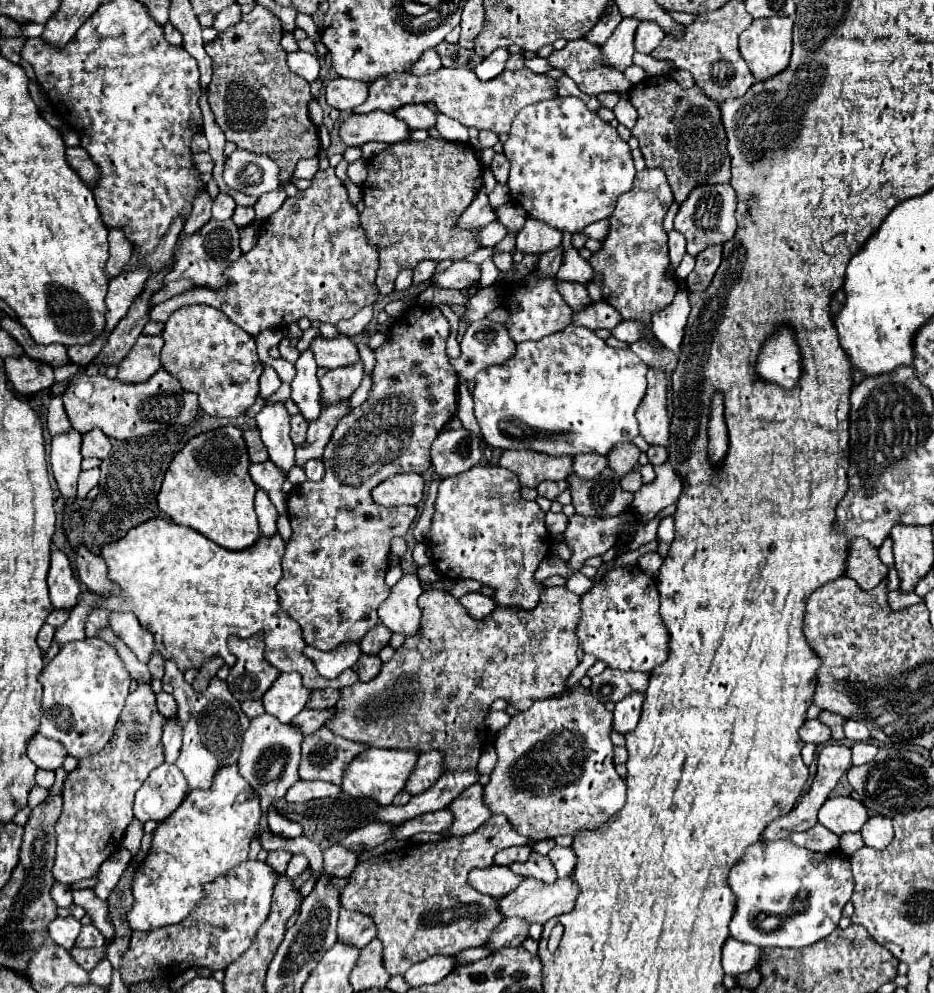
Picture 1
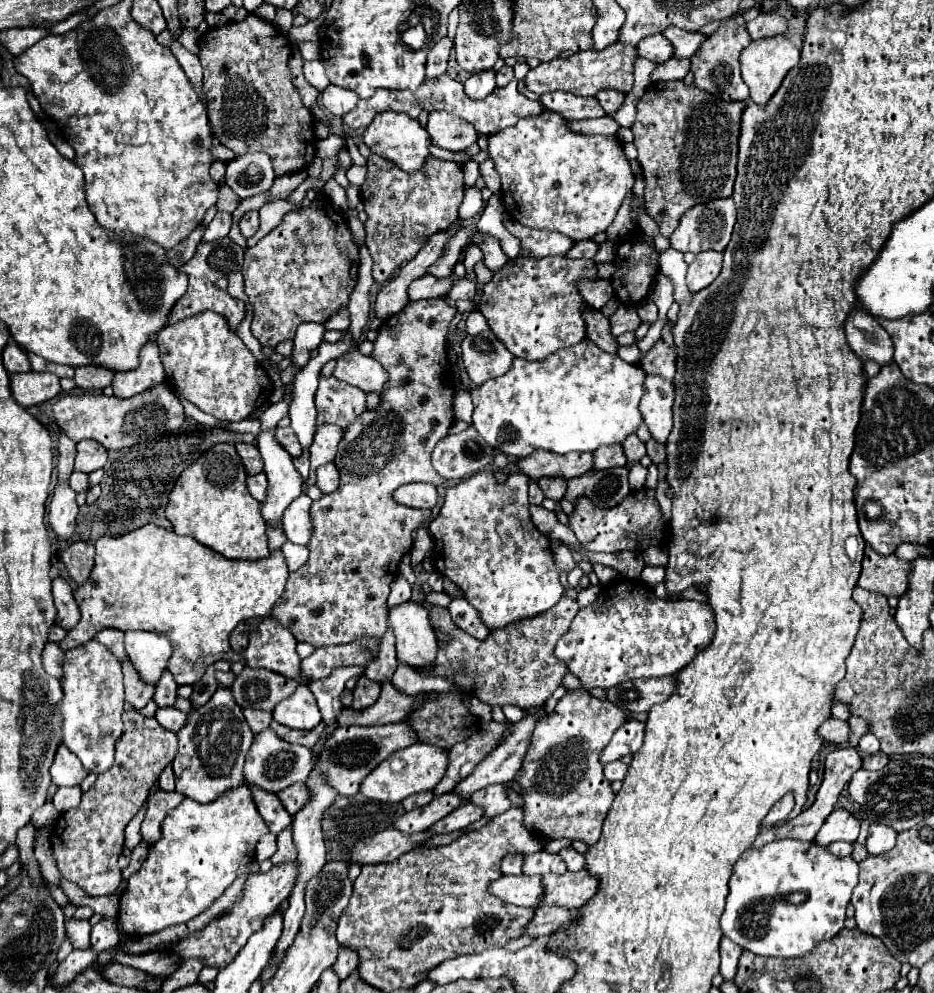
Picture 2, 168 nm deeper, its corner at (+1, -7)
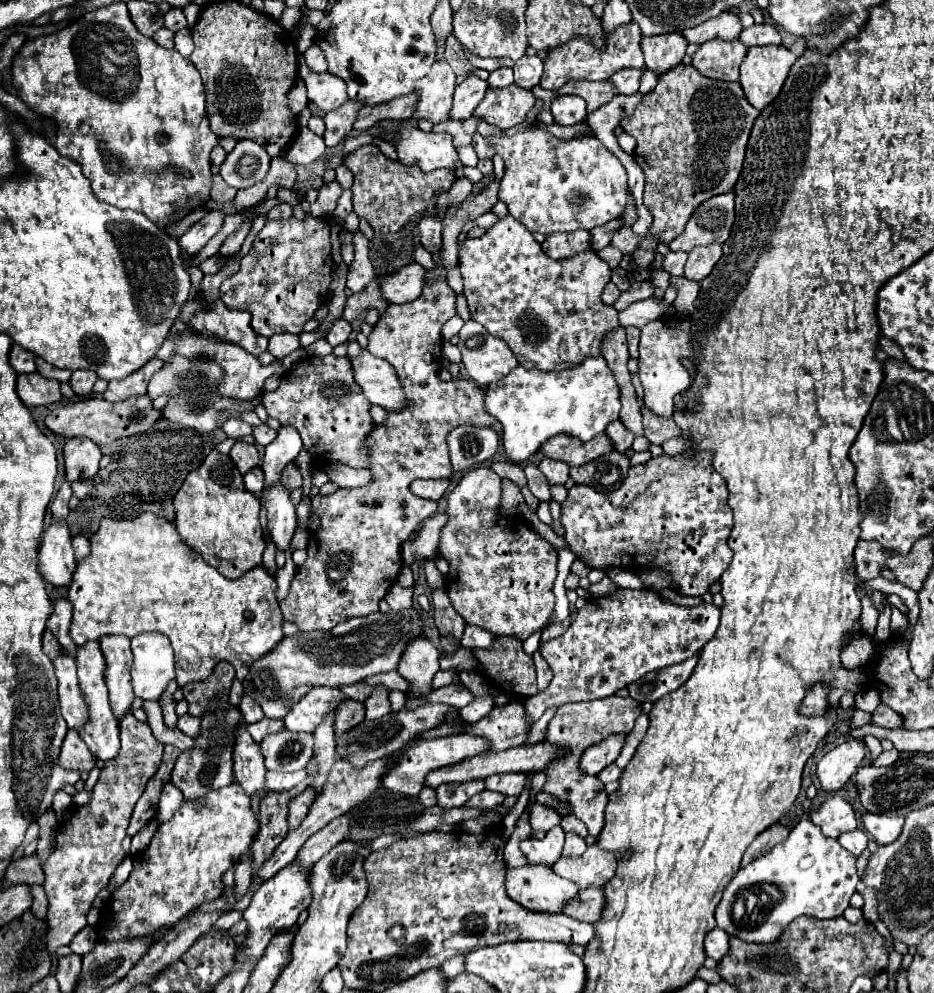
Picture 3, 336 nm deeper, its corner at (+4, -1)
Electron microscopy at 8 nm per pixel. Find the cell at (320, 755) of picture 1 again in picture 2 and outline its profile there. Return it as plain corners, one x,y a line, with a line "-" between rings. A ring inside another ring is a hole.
396,722
386,726
342,726
334,730
334,734
326,740
328,750
324,748
318,756
320,770
324,774
324,782
334,786
340,796
354,796
360,788
360,782
392,752
414,744
414,732
410,726

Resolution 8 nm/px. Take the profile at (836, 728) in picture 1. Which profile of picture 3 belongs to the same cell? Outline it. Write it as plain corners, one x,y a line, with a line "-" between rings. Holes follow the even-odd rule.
881,704
873,712
873,724
883,726
883,728
901,728
903,726
903,718
897,712
893,712
891,708
887,708
885,704

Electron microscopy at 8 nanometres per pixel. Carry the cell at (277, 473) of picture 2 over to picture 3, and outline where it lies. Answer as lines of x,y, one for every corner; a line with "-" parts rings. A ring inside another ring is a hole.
281,482
263,492
267,518
269,518
269,522
267,522
269,538
281,552
285,552
285,548
289,546
293,532
297,528
297,514
295,514
295,506
293,506
289,494
291,492

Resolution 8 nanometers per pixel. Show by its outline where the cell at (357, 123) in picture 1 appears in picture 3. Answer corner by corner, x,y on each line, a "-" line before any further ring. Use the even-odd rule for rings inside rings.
403,122
397,130
397,154
399,162
407,166
419,166
423,172
447,168
455,178
463,178
463,164
451,136
437,132
423,132
409,122

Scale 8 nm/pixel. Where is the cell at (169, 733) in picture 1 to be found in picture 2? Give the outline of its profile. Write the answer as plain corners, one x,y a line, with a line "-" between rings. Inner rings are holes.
170,764
162,770
162,774
158,778
158,786
162,790
174,790
174,772
172,772
172,766

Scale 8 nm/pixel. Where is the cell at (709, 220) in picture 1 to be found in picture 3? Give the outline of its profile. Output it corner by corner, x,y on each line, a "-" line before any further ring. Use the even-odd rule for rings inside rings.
719,194
715,198
705,200
687,222
687,228
681,236
677,236
669,248
673,252
689,252
695,246
705,244
723,244
735,222
735,194

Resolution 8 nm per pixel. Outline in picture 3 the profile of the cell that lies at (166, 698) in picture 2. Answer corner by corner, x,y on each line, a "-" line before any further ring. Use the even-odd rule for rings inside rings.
173,680
173,682
169,684
169,688
165,690
165,694
161,696
161,700
159,700
159,704
161,704
161,708
163,708
165,724
167,724
169,728
177,728
177,724
175,724
175,720
177,720
177,714
175,714
175,700
171,698
171,694
173,694
177,688
179,688
179,686
177,686
177,682

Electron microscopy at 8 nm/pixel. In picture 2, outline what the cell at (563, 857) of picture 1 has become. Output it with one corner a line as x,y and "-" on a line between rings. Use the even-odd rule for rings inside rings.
564,848
564,850
560,850
558,852
560,856
562,856
562,860
566,862
566,868
570,870
570,872
578,872
578,870
582,870
584,868
584,856
582,854
578,854
574,848

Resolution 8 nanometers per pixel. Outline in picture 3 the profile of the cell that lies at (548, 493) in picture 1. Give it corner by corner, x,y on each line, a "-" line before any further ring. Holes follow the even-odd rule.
543,458
539,464
539,470
547,476
549,484
565,484
569,478
569,464
561,462
561,460

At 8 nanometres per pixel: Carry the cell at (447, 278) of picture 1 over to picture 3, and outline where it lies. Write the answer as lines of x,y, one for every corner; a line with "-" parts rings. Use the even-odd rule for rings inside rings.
411,262
393,274
385,274
379,278
381,296
389,304
407,304
421,296
425,286
425,268
417,262

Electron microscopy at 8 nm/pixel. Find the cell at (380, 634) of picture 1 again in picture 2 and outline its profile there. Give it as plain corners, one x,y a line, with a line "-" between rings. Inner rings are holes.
388,630
382,638
382,644
378,648
376,658
366,666
366,676
376,680
376,682
384,682
386,678
392,678
394,670
396,670
396,646
394,646
394,634
392,630

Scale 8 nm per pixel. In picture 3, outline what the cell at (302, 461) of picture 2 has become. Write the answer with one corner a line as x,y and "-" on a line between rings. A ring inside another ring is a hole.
289,464
289,466
283,470
281,482
283,482
283,486
289,488
289,490
295,490
295,488
301,488
301,486
303,486
301,474
299,474
299,470
295,468
295,464

